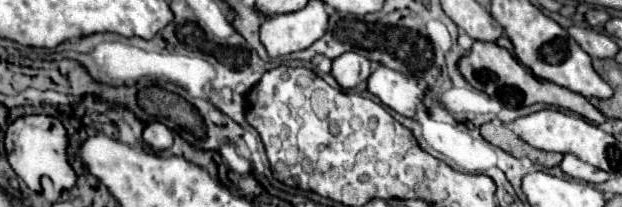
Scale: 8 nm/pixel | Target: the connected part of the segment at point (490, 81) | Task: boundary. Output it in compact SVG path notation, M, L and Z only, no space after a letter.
M474 42L470 52L458 60L458 70L472 88L482 90L488 96L500 100L502 106L506 106L506 108L520 108L520 106L530 106L530 104L542 102L542 104L548 104L548 106L560 106L564 110L580 114L582 118L586 118L594 124L602 124L606 120L602 116L602 112L598 112L584 96L580 96L576 92L570 92L568 88L556 86L552 82L536 78L506 48L500 48L494 42Z

